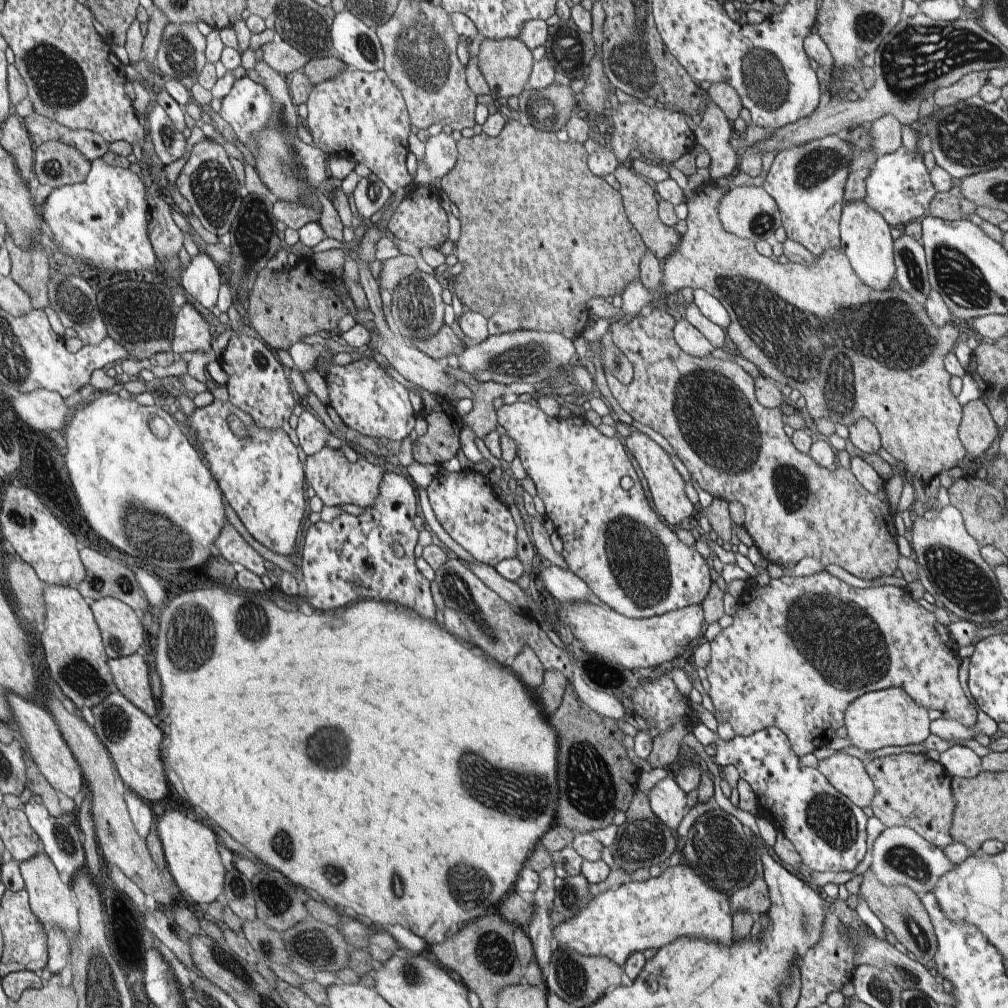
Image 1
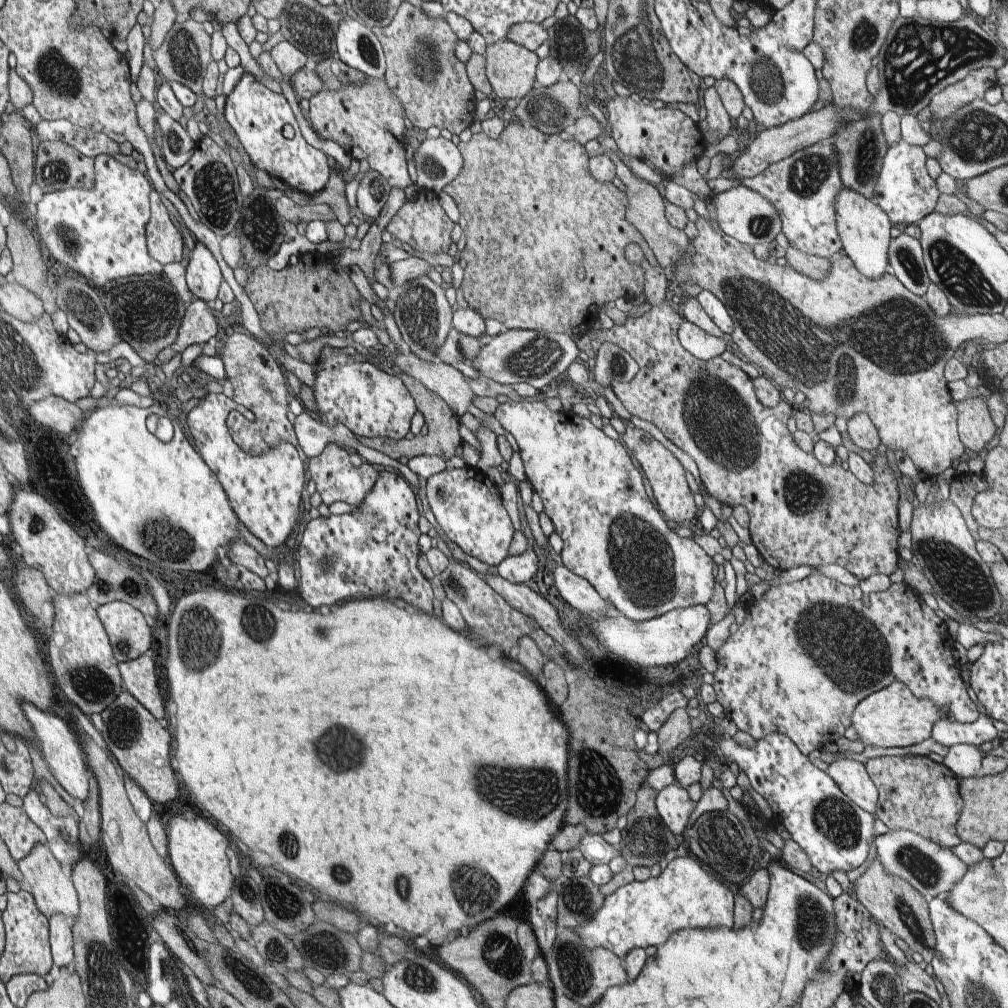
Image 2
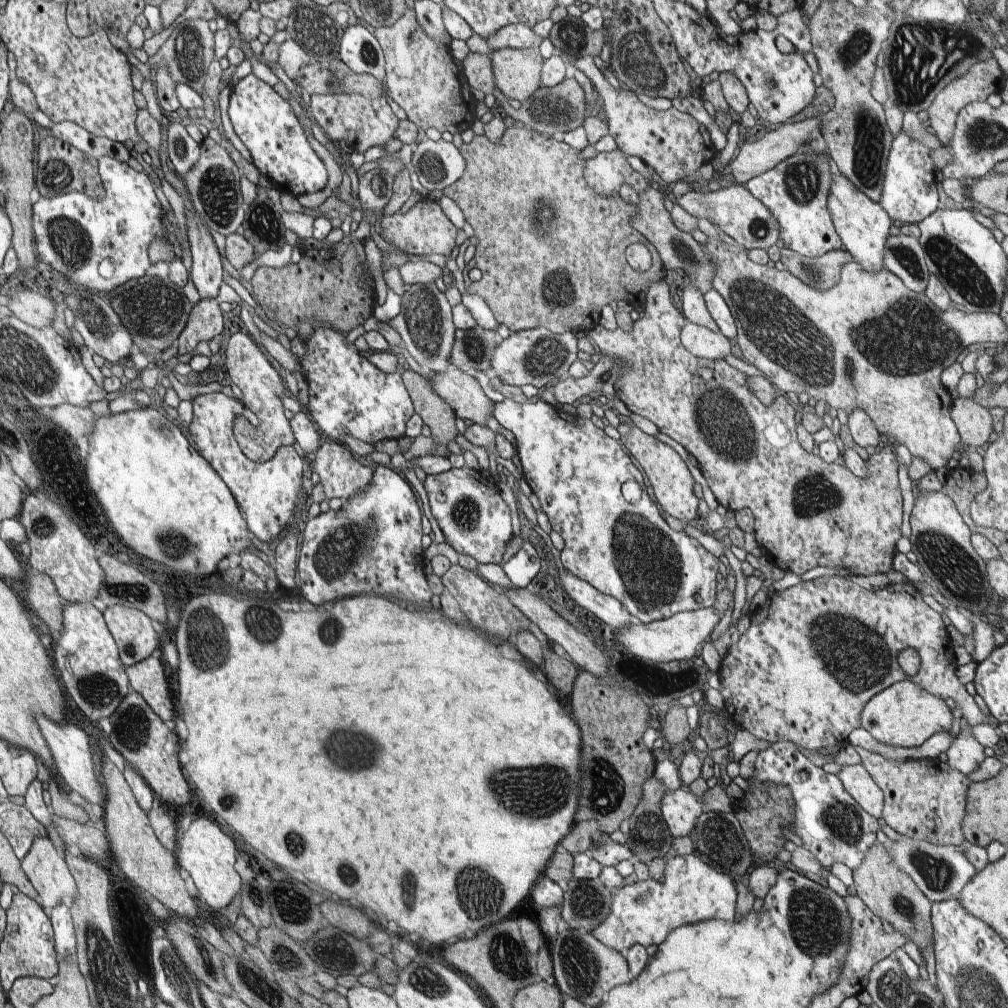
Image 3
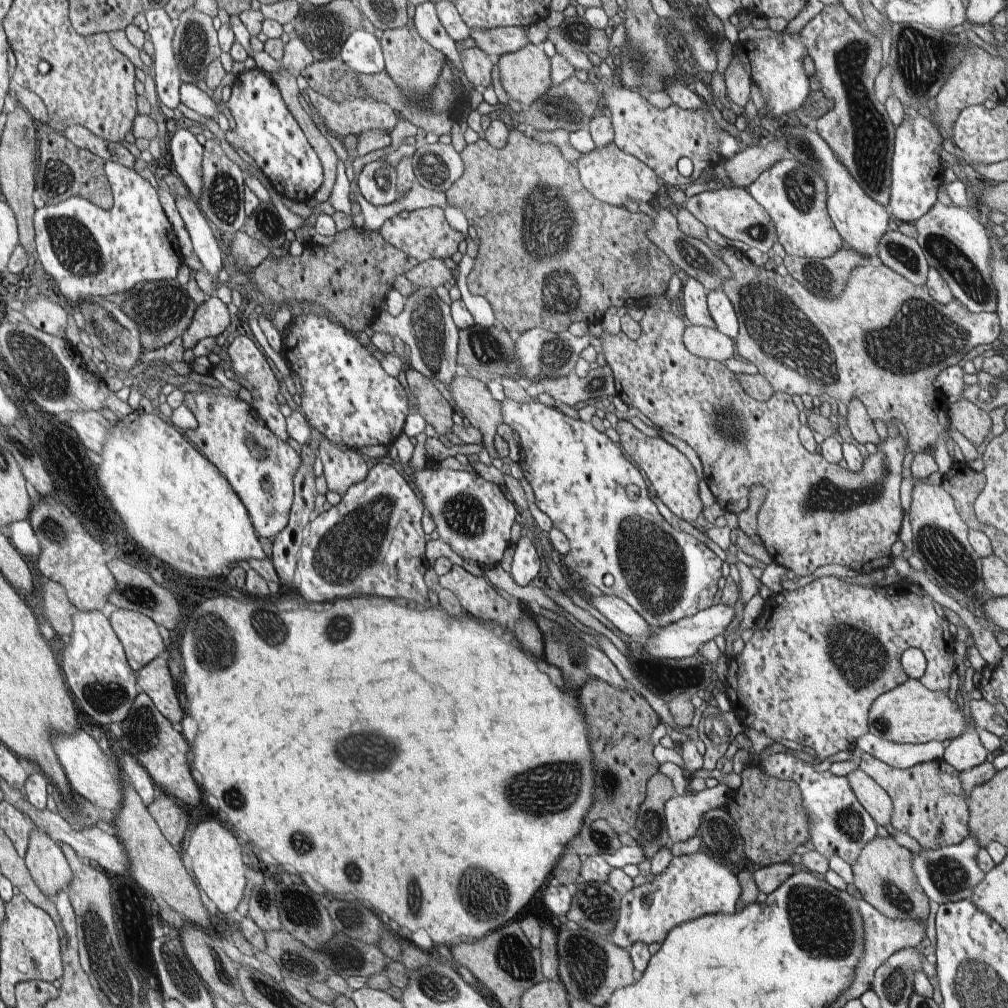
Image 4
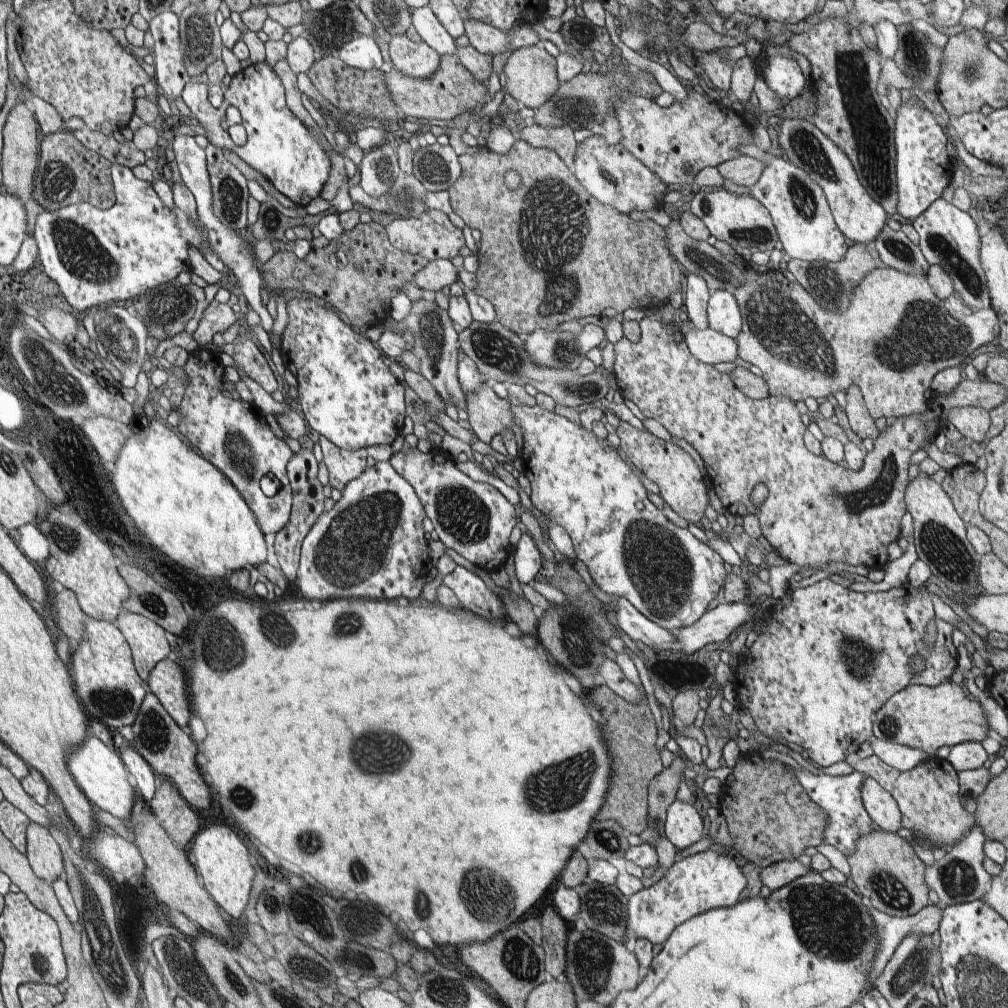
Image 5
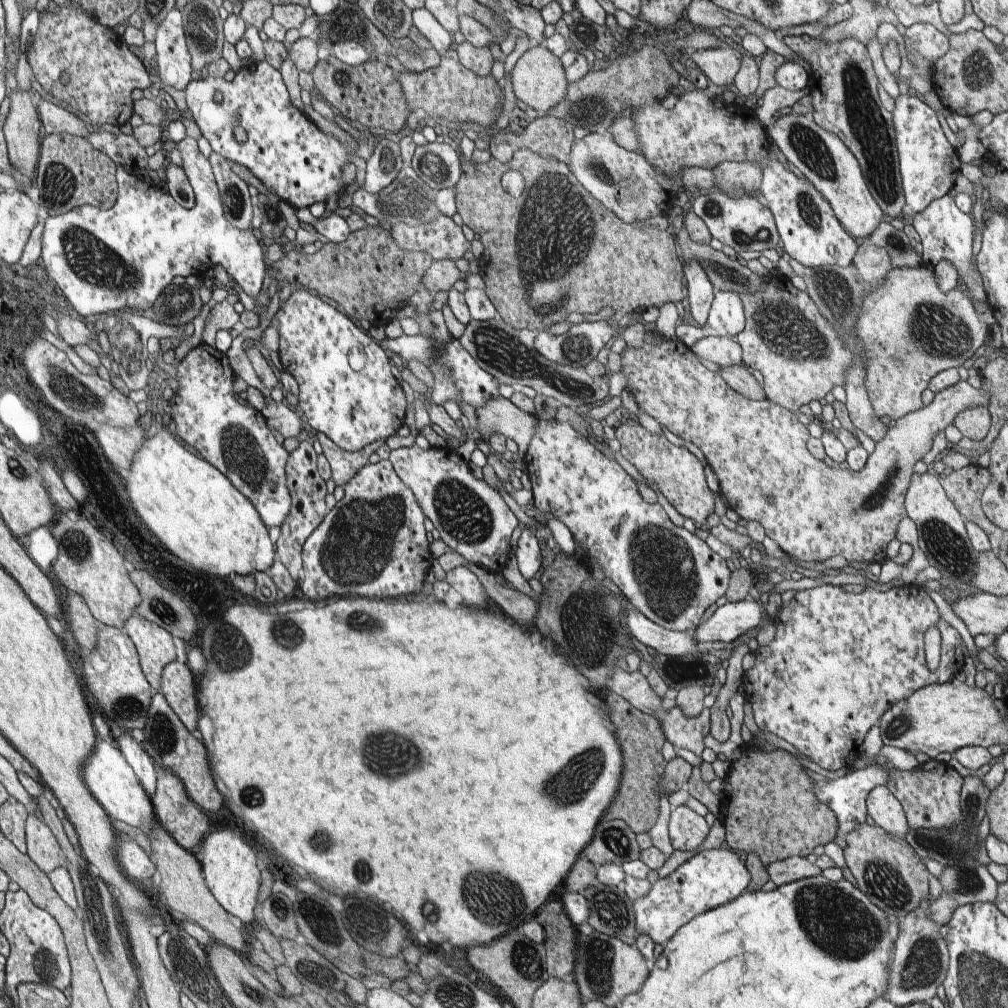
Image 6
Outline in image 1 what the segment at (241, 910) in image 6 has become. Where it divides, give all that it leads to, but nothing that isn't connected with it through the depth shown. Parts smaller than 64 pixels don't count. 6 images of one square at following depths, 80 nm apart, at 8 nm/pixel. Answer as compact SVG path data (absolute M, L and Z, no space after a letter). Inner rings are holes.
M166 812L156 822L154 826L161 838L169 872L179 896L203 907L216 901L225 892L227 874L224 874L226 870L220 860L218 838L208 828L208 823L199 816L196 820L188 820L180 812Z

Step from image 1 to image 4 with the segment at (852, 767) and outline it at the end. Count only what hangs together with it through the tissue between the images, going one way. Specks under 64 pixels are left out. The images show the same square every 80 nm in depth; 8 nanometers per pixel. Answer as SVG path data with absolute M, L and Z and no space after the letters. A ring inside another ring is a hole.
M859 768L846 777L860 804L876 824L889 828L893 817L893 802L886 790Z

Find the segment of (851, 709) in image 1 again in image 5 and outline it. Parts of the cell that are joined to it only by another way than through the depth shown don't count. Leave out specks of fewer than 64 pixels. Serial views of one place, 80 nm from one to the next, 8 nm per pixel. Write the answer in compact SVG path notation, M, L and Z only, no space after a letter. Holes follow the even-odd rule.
M951 680L933 687L910 685L894 694L880 710L876 711L872 719L873 734L878 740L920 749L931 757L934 757L936 750L942 746L953 747L968 741L982 743L987 734L992 734L992 730L988 728L988 718L982 709L981 700L982 698L977 699L971 694L966 696L962 692L962 684L956 684Z

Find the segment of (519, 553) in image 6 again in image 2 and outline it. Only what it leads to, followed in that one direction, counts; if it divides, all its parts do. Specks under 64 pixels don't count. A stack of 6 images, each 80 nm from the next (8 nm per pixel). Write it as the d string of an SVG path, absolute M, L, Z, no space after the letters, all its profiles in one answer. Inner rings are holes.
M528 546L523 553L506 558L497 566L497 571L502 578L509 580L511 583L531 584L536 572L538 572L538 557L534 549Z

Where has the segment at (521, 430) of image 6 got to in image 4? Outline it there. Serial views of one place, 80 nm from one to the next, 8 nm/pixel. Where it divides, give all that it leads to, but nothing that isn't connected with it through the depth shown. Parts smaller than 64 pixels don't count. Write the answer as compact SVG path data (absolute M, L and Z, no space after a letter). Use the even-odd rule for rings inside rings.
M464 371L457 374L448 390L460 412L482 433L482 442L490 457L498 458L493 440L496 428L504 422L501 402L494 399L485 381L470 377Z

